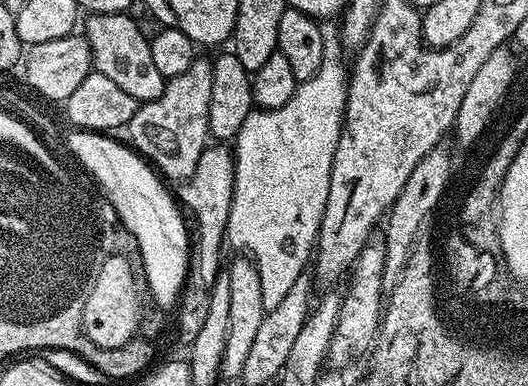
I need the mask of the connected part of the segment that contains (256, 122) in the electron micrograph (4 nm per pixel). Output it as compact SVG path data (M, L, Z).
M333 21L322 22L321 36L323 61L319 65L319 73L298 83L287 105L279 105L279 109L270 111L254 109L247 121L243 121L243 129L239 129L231 147L235 165L235 189L229 214L229 231L237 231L237 243L245 250L242 252L248 253L259 269L263 305L266 309L279 305L279 301L287 297L287 289L295 285L295 277L299 277L299 273L310 266L317 242L317 230L321 228L321 218L327 205L335 145L341 136L341 124L345 118L347 67L341 64L343 48L338 24Z

